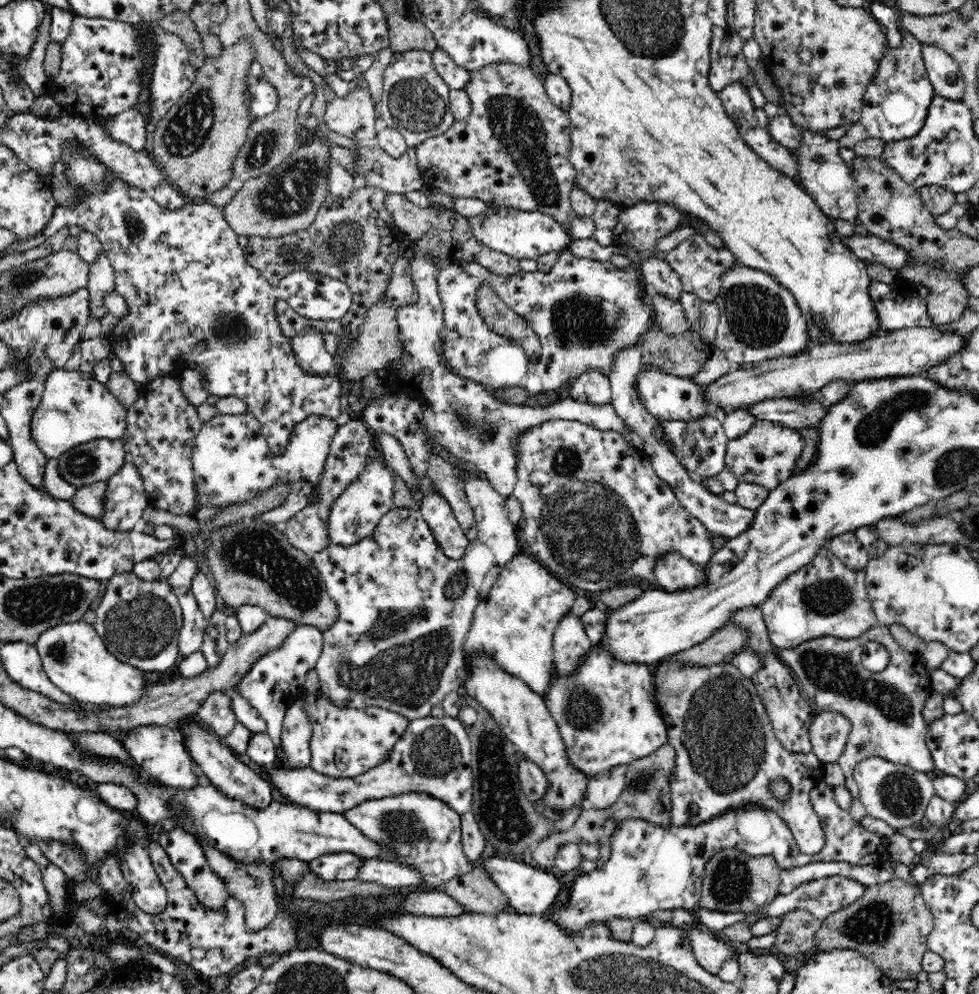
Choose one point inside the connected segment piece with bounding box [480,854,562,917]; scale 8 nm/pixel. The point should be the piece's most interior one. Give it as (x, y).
(531, 891)

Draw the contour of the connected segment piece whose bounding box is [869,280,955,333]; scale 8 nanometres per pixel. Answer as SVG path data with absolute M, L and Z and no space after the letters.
M897 280L893 284L886 284L880 281L872 281L869 288L869 295L872 299L875 313L879 318L880 328L885 332L900 330L904 328L924 327L936 328L942 333L954 333L954 322L950 324L934 324L927 313L928 289L922 284L906 283Z

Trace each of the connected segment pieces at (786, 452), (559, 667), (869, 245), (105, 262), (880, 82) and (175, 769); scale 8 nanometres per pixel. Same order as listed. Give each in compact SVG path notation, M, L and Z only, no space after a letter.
M757 421L743 436L727 443L725 469L734 473L739 483L764 486L769 492L791 478L805 448L805 440L796 429L772 421Z
M566 613L553 636L554 669L560 675L573 675L575 668L583 663L583 656L587 655L593 645L584 631L580 617Z
M856 233L848 237L840 236L839 240L865 263L882 264L886 268L900 271L910 262L908 251L874 235Z
M102 250L100 256L89 265L87 289L89 290L92 318L101 319L108 312L108 307L104 305L104 296L115 288L114 269L108 255Z
M903 31L902 44L898 48L888 46L878 67L874 81L864 92L864 106L858 122L864 125L870 137L886 143L916 136L924 126L935 93L921 55L921 42L912 33Z
M140 725L127 730L121 744L132 760L152 779L169 787L189 789L200 784L200 776L192 770L191 756L185 738L173 726Z

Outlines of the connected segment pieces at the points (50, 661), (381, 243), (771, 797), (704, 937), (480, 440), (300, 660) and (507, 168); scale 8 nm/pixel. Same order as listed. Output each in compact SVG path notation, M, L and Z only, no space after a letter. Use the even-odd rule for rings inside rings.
M84 620L59 624L48 629L40 634L33 645L39 652L50 682L84 707L105 708L136 704L149 686L143 671L118 660L106 648L94 625Z
M357 185L356 190L350 194L350 198L340 198L328 193L326 200L320 206L318 215L313 224L308 228L300 229L283 237L262 238L259 236L248 237L248 244L243 247L245 259L264 278L276 288L278 282L288 276L294 270L306 270L306 272L316 272L345 282L352 291L352 304L350 310L340 318L340 320L322 321L312 320L298 315L283 299L275 302L275 313L279 322L279 327L284 336L294 338L302 328L315 328L322 333L334 333L338 336L344 334L354 337L361 332L365 316L368 309L374 306L385 294L389 275L392 271L392 264L398 260L398 246L403 235L395 229L390 211L386 209L384 200L389 192L378 187Z
M670 659L669 661L658 661L652 666L653 680L655 683L656 692L656 705L659 707L662 718L667 726L667 743L672 745L675 750L675 767L671 772L671 779L669 780L669 787L671 790L671 821L672 824L676 826L696 826L697 824L703 823L705 820L714 819L715 816L722 814L723 812L730 811L733 808L739 806L746 806L747 804L758 804L764 809L772 810L778 813L778 816L784 819L784 822L790 827L793 832L795 839L797 840L797 845L799 846L800 852L808 855L820 854L822 848L824 848L824 842L826 837L824 837L824 829L822 829L821 818L816 814L816 811L812 808L812 803L810 800L810 790L817 785L820 781L824 780L824 767L823 763L814 753L795 753L794 751L788 751L783 747L781 742L778 740L776 733L774 733L774 727L768 718L768 713L766 713L766 707L763 701L756 691L756 685L752 682L751 677L744 676L736 666L732 663L721 664L711 664L708 666L700 665L686 665L682 661ZM776 780L787 780L791 786L791 791L787 799L778 799L772 789L770 789L770 784L776 782ZM690 804L696 804L698 806L698 811L694 815L690 815L688 810L690 810Z
M692 928L688 931L685 930L685 932L691 940L696 961L700 967L714 976L719 974L724 962L739 956L736 951L727 946L728 944L717 939L710 931Z
M434 230L424 234L415 242L414 256L407 273L416 287L417 299L412 304L398 307L396 318L406 359L396 367L394 363L386 368L386 388L389 395L407 394L419 400L424 414L428 436L457 459L472 463L490 485L505 498L513 495L517 484L517 437L530 428L552 420L578 420L602 431L630 432L626 422L618 417L611 404L586 404L566 397L552 403L550 407L513 405L496 399L492 388L475 380L460 377L442 359L443 306L437 287L437 264L429 254L447 253L441 246L438 233Z
M297 625L292 634L288 634L284 644L276 650L260 656L256 664L244 674L237 684L240 695L248 700L250 706L260 713L266 721L267 733L276 743L281 744L281 734L287 706L294 704L303 692L307 672L315 668L320 652L322 652L323 632L312 625Z
M514 63L489 64L486 67L480 68L478 72L470 72L470 82L468 82L468 86L463 90L468 93L472 103L470 116L468 116L466 120L454 122L444 134L426 139L423 143L414 147L417 156L417 164L424 185L431 188L438 188L440 192L450 194L455 198L479 198L484 202L494 204L494 206L498 207L512 207L524 212L543 212L544 215L552 216L552 219L564 226L564 230L574 239L572 231L570 231L569 217L571 214L570 192L572 192L572 186L575 186L576 171L569 162L569 150L571 148L569 136L569 111L556 106L556 104L550 100L542 80L538 80L538 76L536 76L530 65Z

